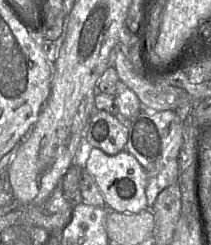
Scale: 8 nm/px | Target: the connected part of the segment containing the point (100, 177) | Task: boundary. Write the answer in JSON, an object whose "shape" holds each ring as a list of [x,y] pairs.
{"shape":[[[92,147],[84,164],[84,170],[96,182],[109,210],[139,213],[145,209],[150,209],[147,206],[145,193],[148,182],[147,173],[137,159],[126,149],[115,155],[108,155],[100,149]]]}

